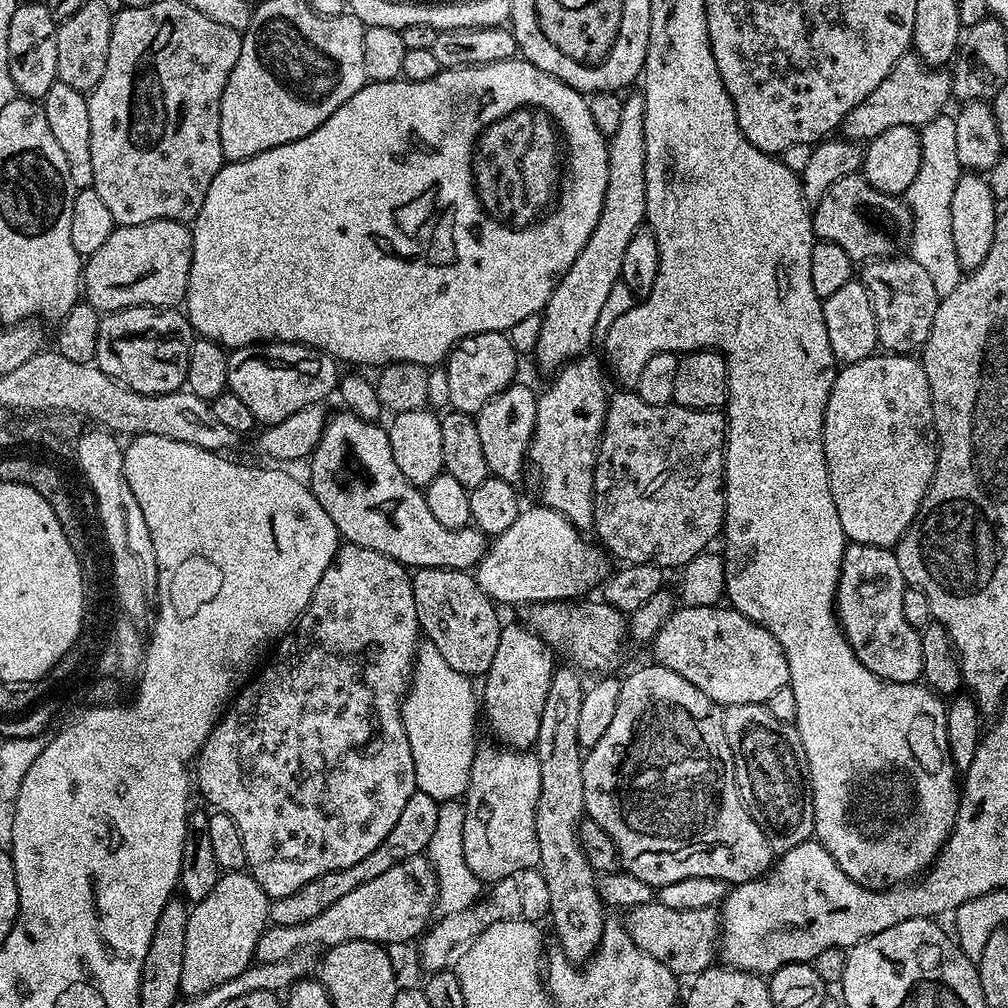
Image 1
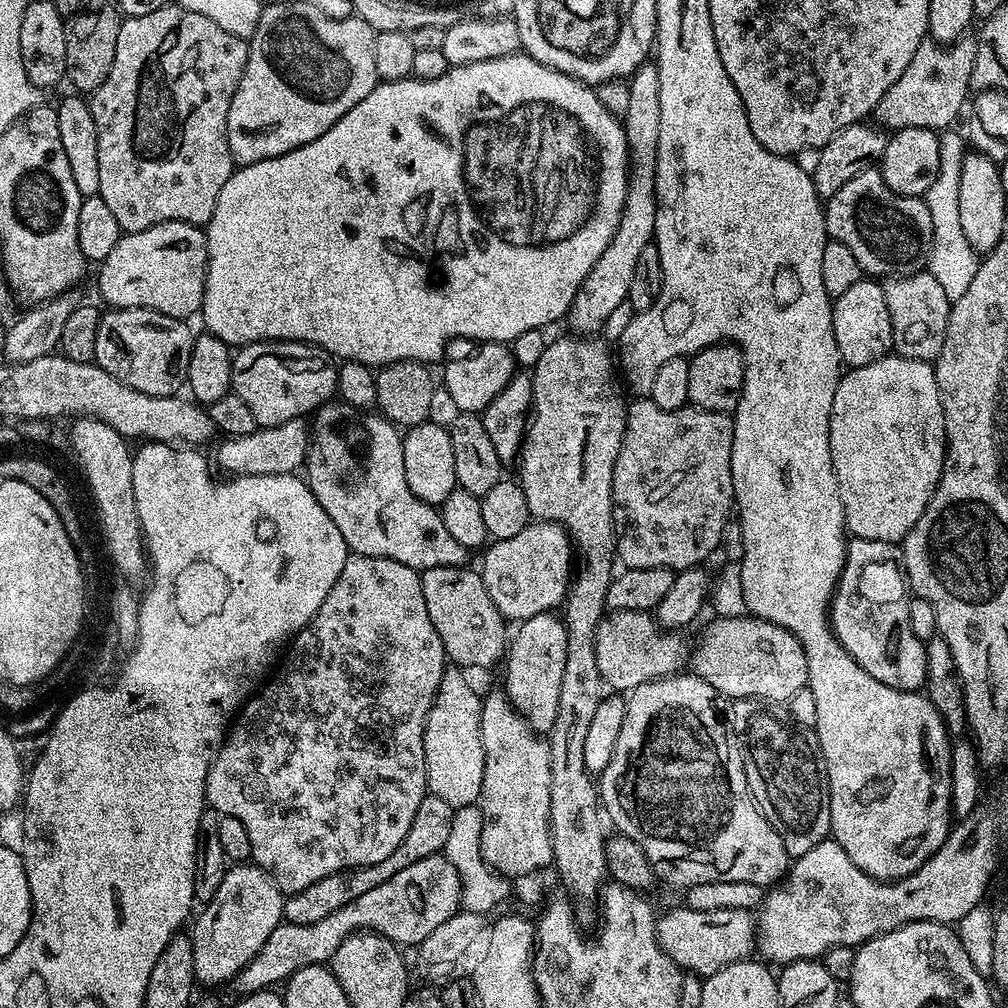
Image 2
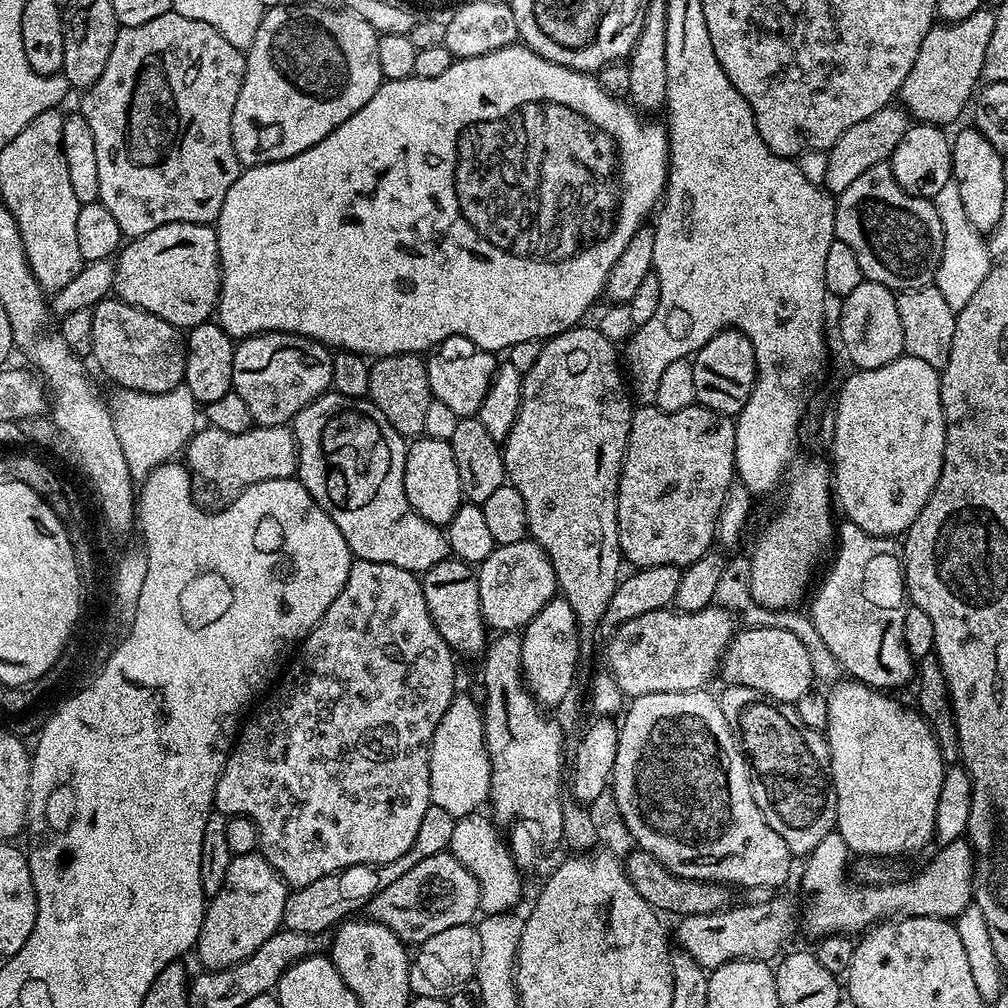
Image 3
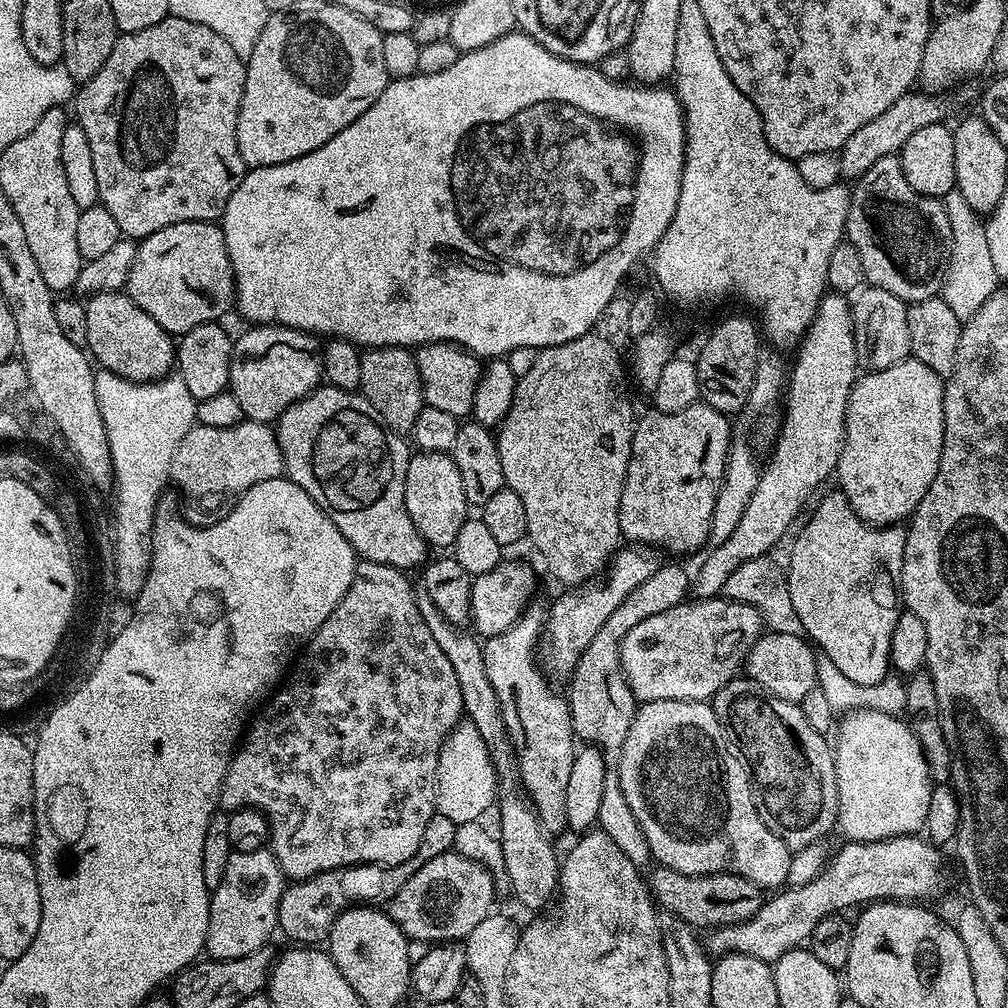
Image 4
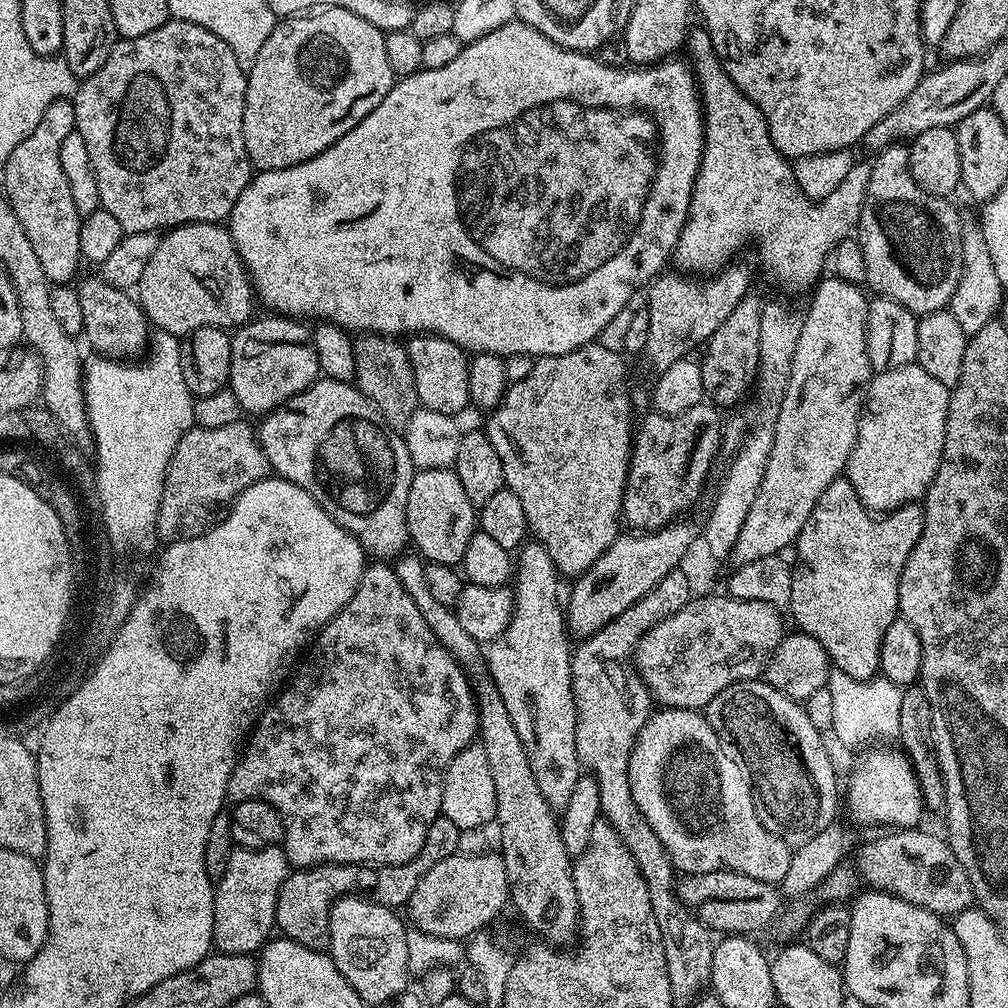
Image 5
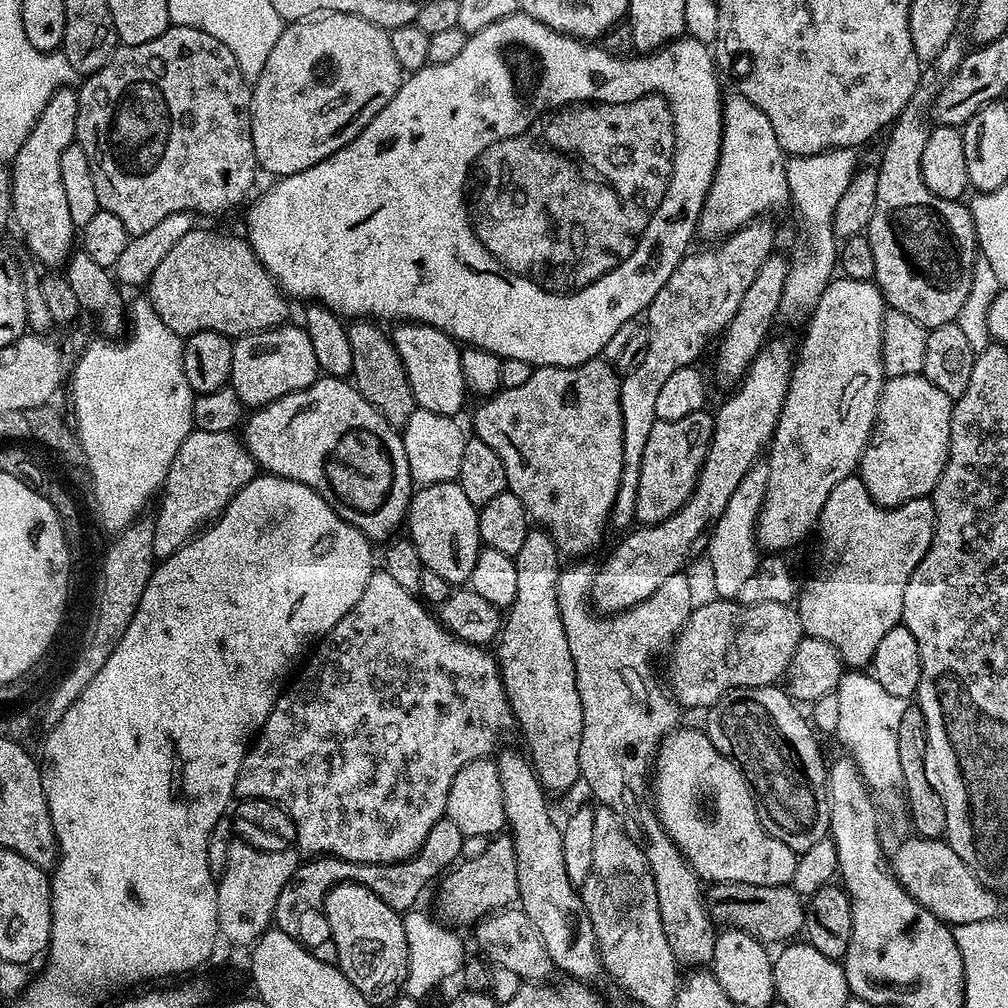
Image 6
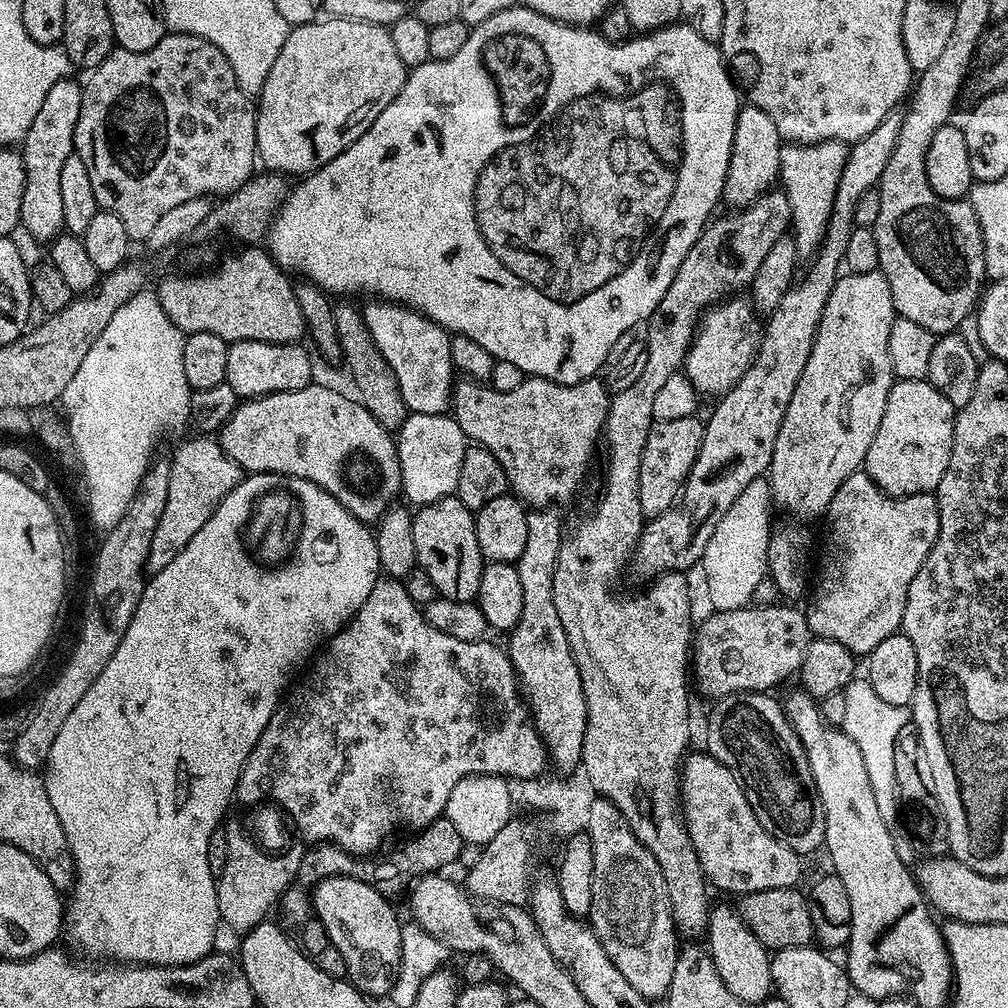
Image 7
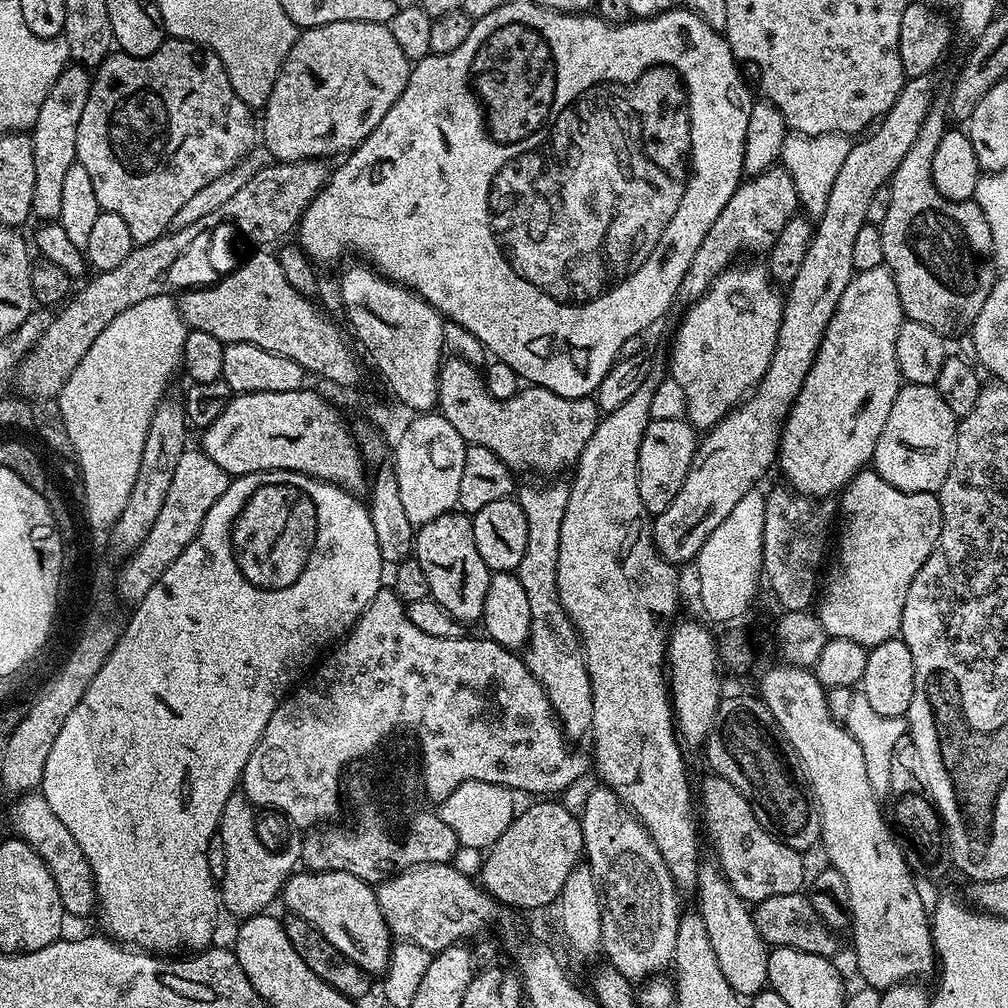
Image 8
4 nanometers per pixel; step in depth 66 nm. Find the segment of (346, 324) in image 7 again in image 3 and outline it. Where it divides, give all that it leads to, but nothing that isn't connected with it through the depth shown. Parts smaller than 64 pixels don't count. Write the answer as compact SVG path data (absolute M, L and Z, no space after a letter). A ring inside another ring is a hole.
M417 353L381 356L369 367L369 399L382 410L382 414L386 415L387 421L398 430L400 436L419 437L424 431L427 409L433 400L425 359Z

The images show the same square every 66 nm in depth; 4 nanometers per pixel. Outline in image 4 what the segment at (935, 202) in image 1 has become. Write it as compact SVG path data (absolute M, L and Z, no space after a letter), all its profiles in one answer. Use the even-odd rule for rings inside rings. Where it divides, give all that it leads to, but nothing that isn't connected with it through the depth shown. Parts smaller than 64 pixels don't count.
M953 190L943 197L942 203L950 218L953 250L948 262L941 297L950 310L954 311L961 322L973 319L978 306L998 291L998 277L994 270L994 261L990 258L990 246L986 243L985 221L981 214L968 205L964 197Z

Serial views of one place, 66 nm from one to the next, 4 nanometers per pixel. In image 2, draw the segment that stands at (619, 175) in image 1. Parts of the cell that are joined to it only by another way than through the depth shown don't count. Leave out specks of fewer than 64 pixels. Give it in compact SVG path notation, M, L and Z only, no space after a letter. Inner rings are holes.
M645 62L636 67L628 84L628 101L624 104L622 123L628 143L628 193L622 205L620 224L612 233L612 240L604 245L602 258L591 268L590 274L583 277L584 285L578 290L574 302L568 308L566 324L576 334L596 334L603 329L605 322L618 306L628 299L630 281L638 266L638 257L648 244L653 243L656 235L656 150L658 148L658 70L655 63Z

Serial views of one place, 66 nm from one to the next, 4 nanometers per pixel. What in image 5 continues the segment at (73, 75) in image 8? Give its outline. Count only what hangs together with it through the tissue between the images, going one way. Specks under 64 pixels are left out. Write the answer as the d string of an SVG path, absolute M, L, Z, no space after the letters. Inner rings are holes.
M72 100L50 102L42 114L38 126L30 130L30 138L26 138L10 154L6 166L2 170L4 176L4 192L8 205L14 210L18 222L22 222L22 230L26 230L30 242L34 246L34 254L38 254L38 262L42 262L42 270L46 270L49 284L67 284L72 275L82 265L80 255L80 222L78 210L74 210L74 198L70 195L70 185L66 182L66 174L62 174L62 161L58 158L58 150L62 150L62 141L76 131L76 115Z

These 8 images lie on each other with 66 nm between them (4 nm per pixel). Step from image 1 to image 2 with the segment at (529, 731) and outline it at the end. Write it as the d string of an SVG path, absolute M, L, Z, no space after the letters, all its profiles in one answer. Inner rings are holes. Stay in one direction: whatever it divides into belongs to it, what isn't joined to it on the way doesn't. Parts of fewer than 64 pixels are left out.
M555 611L540 612L534 618L523 621L516 633L511 633L503 661L504 685L502 691L519 712L520 717L533 730L541 734L551 733L558 718L558 694L562 694L562 674L566 667L568 630Z

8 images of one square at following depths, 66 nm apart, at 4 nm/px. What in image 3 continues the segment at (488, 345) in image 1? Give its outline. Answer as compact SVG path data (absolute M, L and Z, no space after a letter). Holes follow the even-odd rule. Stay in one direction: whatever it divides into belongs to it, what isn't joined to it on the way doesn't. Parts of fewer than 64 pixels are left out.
M452 336L444 341L426 360L432 399L447 405L460 418L475 417L496 376L498 360L492 356L495 355L489 349L480 348L461 336Z

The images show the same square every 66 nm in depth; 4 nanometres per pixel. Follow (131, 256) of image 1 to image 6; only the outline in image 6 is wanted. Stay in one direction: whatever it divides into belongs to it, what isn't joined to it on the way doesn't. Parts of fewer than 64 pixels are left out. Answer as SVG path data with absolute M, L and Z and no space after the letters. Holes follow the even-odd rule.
M203 226L190 230L183 238L178 238L170 249L170 254L158 262L158 270L148 280L146 299L154 306L158 318L174 330L181 338L187 338L199 331L216 331L229 338L249 336L251 332L265 332L268 328L279 328L288 316L288 304L283 292L271 274L262 266L247 239L223 236L220 232L207 232Z

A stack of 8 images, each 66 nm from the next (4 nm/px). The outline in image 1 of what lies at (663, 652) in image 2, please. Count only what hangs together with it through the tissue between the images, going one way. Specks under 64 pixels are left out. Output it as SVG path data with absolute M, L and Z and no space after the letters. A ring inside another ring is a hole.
M554 600L546 604L533 605L530 609L529 625L541 636L559 657L566 657L581 669L591 668L599 675L613 675L622 664L624 638L628 636L628 618L604 600Z

